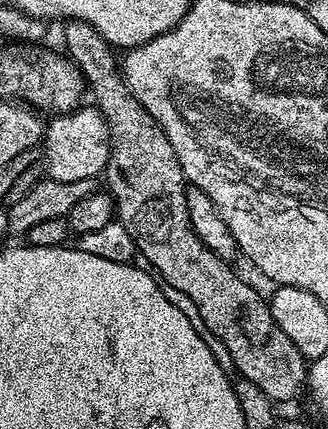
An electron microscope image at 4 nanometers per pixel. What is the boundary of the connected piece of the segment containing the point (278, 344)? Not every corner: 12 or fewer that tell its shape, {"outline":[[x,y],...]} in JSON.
{"outline":[[61,38],[109,126],[103,178],[137,254],[274,404],[307,360],[191,228],[185,173],[114,47]]}

